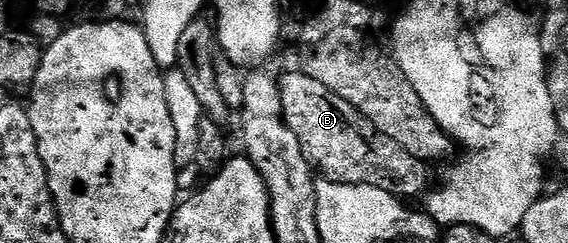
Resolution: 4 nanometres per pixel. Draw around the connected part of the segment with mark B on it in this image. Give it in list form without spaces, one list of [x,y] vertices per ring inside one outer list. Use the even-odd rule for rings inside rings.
[[[303,70],[280,77],[281,105],[289,129],[299,138],[303,154],[324,179],[340,184],[362,184],[387,190],[387,194],[410,198],[424,197],[430,191],[430,161],[415,158],[403,150],[395,138],[387,138],[351,102],[339,98],[323,82],[311,78]]]

